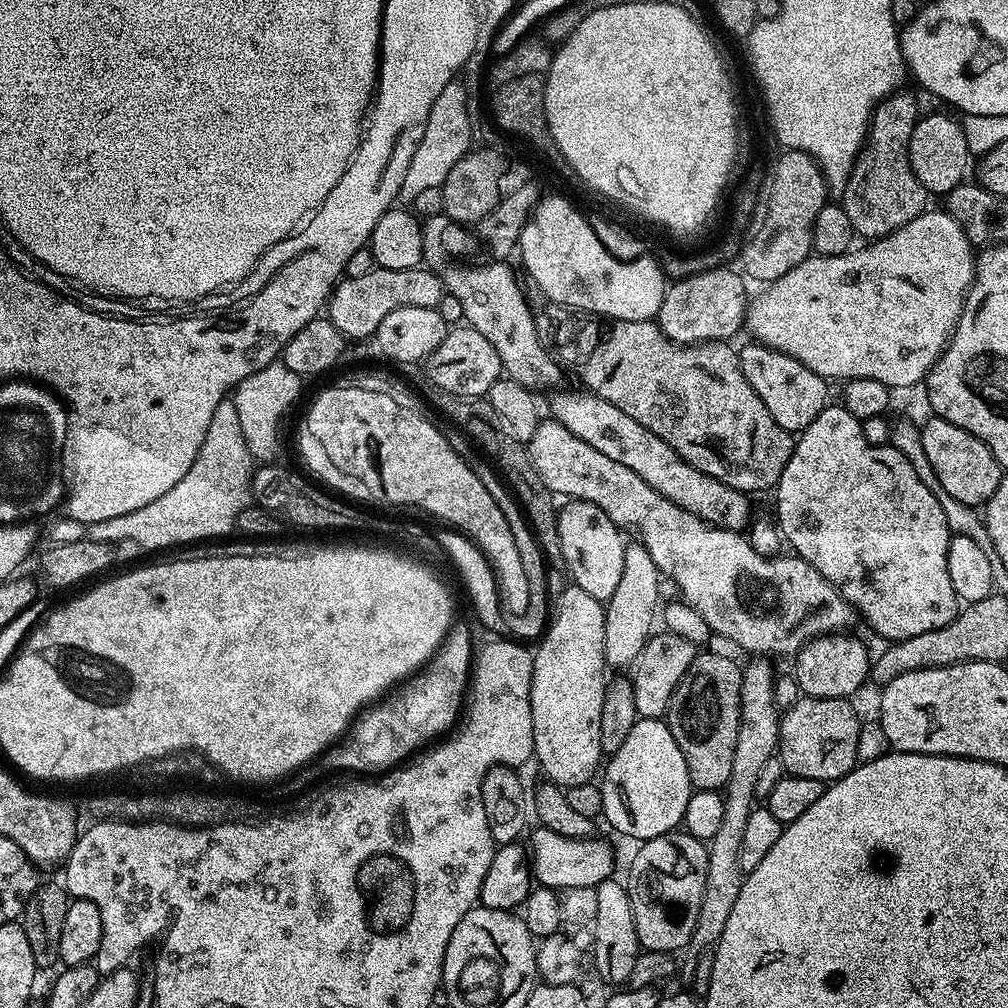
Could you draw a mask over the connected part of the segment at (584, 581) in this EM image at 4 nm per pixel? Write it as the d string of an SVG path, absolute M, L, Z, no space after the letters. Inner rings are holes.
M569 499L568 504L559 509L558 542L560 543L560 560L568 567L572 575L571 583L586 590L590 598L607 602L614 594L618 582L622 579L622 558L626 547L621 529L594 502Z

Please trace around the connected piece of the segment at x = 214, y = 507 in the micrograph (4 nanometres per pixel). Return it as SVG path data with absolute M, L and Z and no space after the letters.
M231 398L217 400L214 414L210 414L210 426L206 426L206 438L202 438L202 446L198 450L198 458L194 458L186 475L174 482L162 498L154 498L154 502L149 502L147 506L130 510L130 514L118 514L118 518L106 518L87 525L87 539L109 546L125 540L140 548L172 548L175 544L188 546L193 542L227 537L227 532L236 528L239 512L250 504L253 471L254 457L246 446L234 402Z

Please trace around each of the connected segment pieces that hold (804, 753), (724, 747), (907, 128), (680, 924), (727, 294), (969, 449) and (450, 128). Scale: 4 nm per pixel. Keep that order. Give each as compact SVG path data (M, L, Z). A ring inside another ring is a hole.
M801 695L794 706L786 709L780 718L778 755L787 775L835 782L856 767L862 716L856 713L852 703L848 698L839 700Z
M700 650L670 698L666 723L682 750L682 758L686 758L693 789L714 792L728 783L730 766L734 763L734 742L738 742L740 729L743 677L741 665L736 665L730 657Z
M897 90L876 105L864 147L842 189L842 205L857 237L879 238L906 226L929 207L930 195L912 173L908 143L918 112L908 90Z
M673 830L639 845L626 887L634 910L634 930L646 952L679 953L694 934L698 910L702 910L702 890L706 890L705 841L683 830Z
M719 266L707 269L704 272L669 283L665 287L662 306L658 313L658 323L667 340L673 340L676 344L706 344L710 340L728 342L733 339L731 336L739 328L745 327L746 313L750 303L750 295L748 296L747 290L744 289L746 280L739 271L731 272L728 268L731 267Z
M933 415L931 419L920 428L922 450L926 450L926 458L930 458L930 466L934 466L934 474L942 490L946 490L946 494L958 498L958 502L963 504L987 504L994 490L998 490L1002 475L1002 469L994 454L988 449L986 442L962 430L962 426L954 426L954 422L946 422L937 415Z
M457 78L446 82L438 98L434 98L434 106L430 106L430 114L422 130L422 142L418 142L418 150L414 150L414 158L410 158L410 166L406 169L406 178L402 178L402 190L399 194L401 201L410 202L426 190L441 188L446 182L446 174L454 170L454 162L469 155L471 148L468 147L474 144L474 139L467 110L467 92L467 85L462 79Z

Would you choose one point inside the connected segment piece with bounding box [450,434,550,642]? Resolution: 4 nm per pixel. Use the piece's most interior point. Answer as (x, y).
(525, 627)

